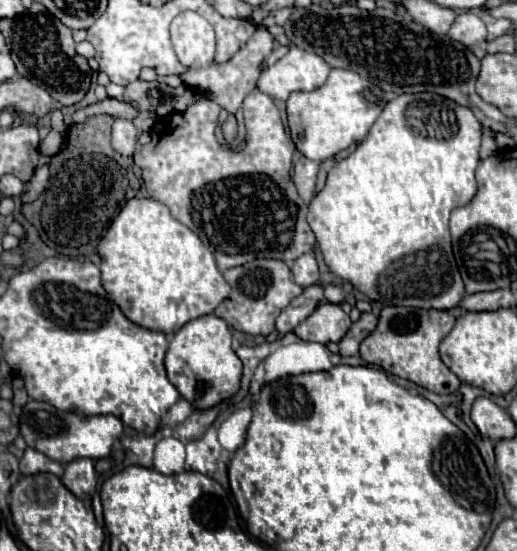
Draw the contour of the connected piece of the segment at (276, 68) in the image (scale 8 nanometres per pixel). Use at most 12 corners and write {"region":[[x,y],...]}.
{"region":[[290,46],[264,68],[256,88],[274,100],[316,90],[330,66]]}

